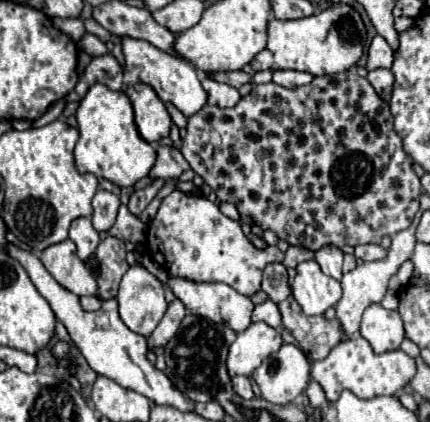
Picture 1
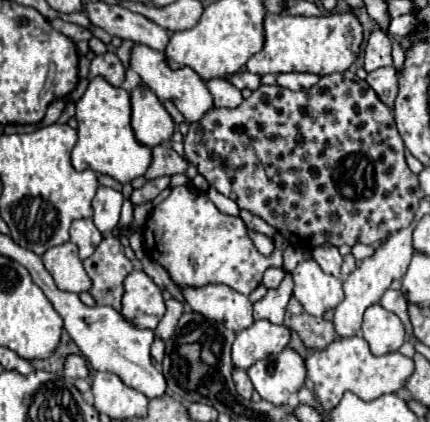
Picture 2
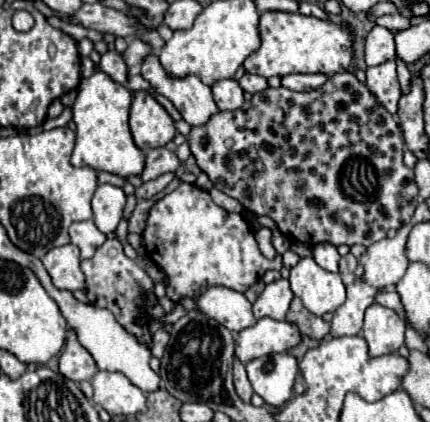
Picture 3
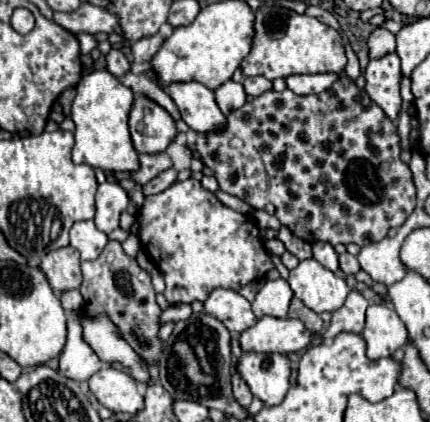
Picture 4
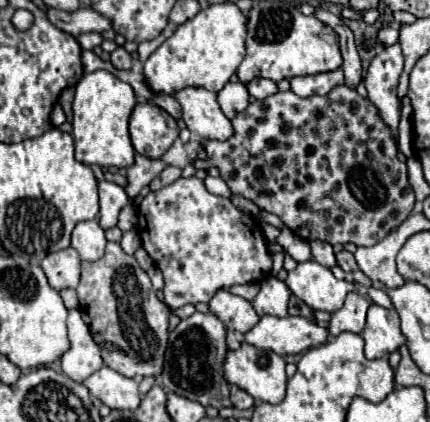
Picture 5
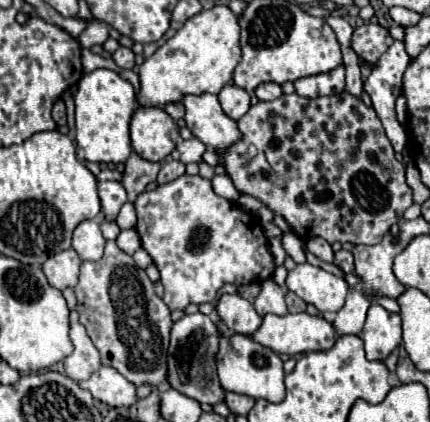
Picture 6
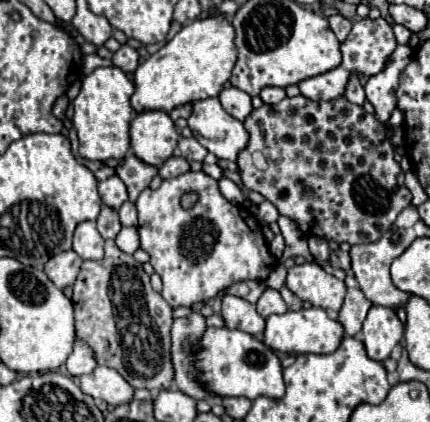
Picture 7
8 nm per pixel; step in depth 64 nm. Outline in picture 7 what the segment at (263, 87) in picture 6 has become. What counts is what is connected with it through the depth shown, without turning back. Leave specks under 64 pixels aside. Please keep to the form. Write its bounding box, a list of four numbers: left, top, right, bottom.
[260,86,286,104]

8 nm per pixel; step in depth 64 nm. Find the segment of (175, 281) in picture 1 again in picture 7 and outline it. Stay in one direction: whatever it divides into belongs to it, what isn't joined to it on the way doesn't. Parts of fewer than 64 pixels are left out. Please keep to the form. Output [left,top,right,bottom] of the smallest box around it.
[222,296,266,336]

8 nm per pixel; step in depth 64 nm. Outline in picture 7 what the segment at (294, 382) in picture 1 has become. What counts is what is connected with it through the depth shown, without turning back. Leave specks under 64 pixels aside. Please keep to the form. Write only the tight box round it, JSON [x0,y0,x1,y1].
[194,328,284,400]

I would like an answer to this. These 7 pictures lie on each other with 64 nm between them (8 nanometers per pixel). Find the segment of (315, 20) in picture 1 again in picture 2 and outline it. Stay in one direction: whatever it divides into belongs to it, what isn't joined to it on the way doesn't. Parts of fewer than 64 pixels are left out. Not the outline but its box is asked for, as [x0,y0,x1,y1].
[246,14,362,74]

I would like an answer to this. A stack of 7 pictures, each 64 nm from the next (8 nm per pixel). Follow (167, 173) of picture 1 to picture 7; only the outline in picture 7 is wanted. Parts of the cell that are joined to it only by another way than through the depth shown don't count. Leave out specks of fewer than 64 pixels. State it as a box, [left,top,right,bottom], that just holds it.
[116,154,156,202]

